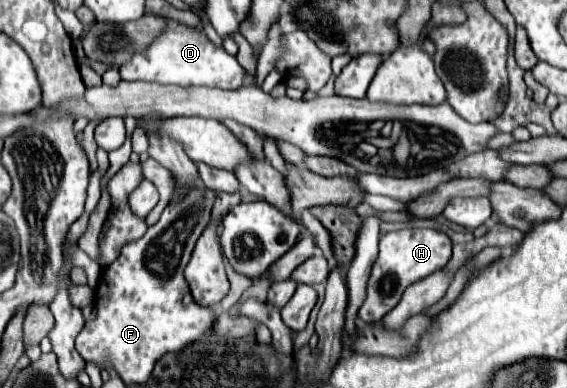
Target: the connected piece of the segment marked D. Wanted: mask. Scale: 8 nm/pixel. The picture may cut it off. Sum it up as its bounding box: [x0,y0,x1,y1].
[121,20,247,90]

